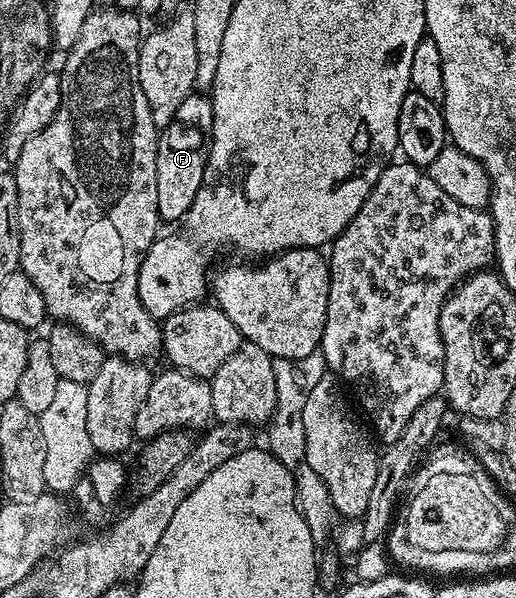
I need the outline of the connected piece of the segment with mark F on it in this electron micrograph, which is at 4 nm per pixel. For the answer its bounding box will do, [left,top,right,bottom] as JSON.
[157,94,213,221]

